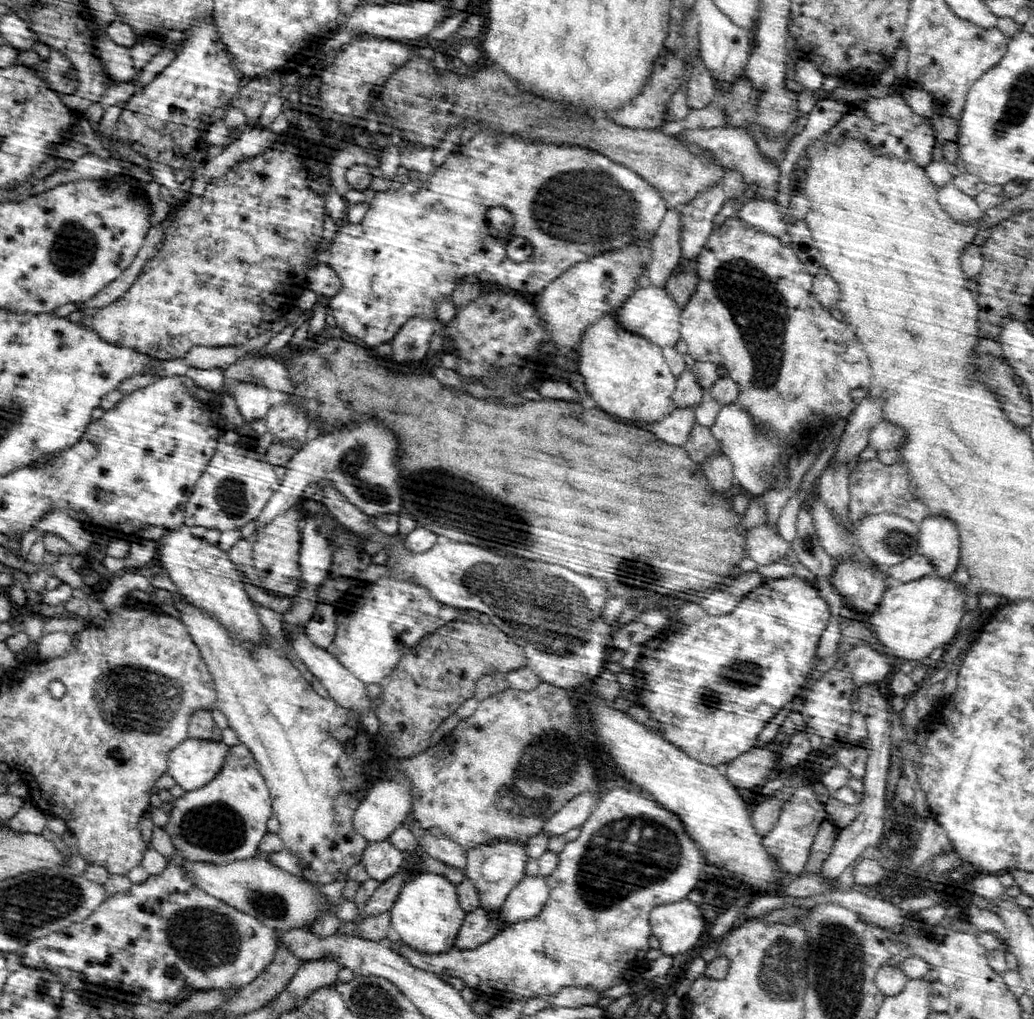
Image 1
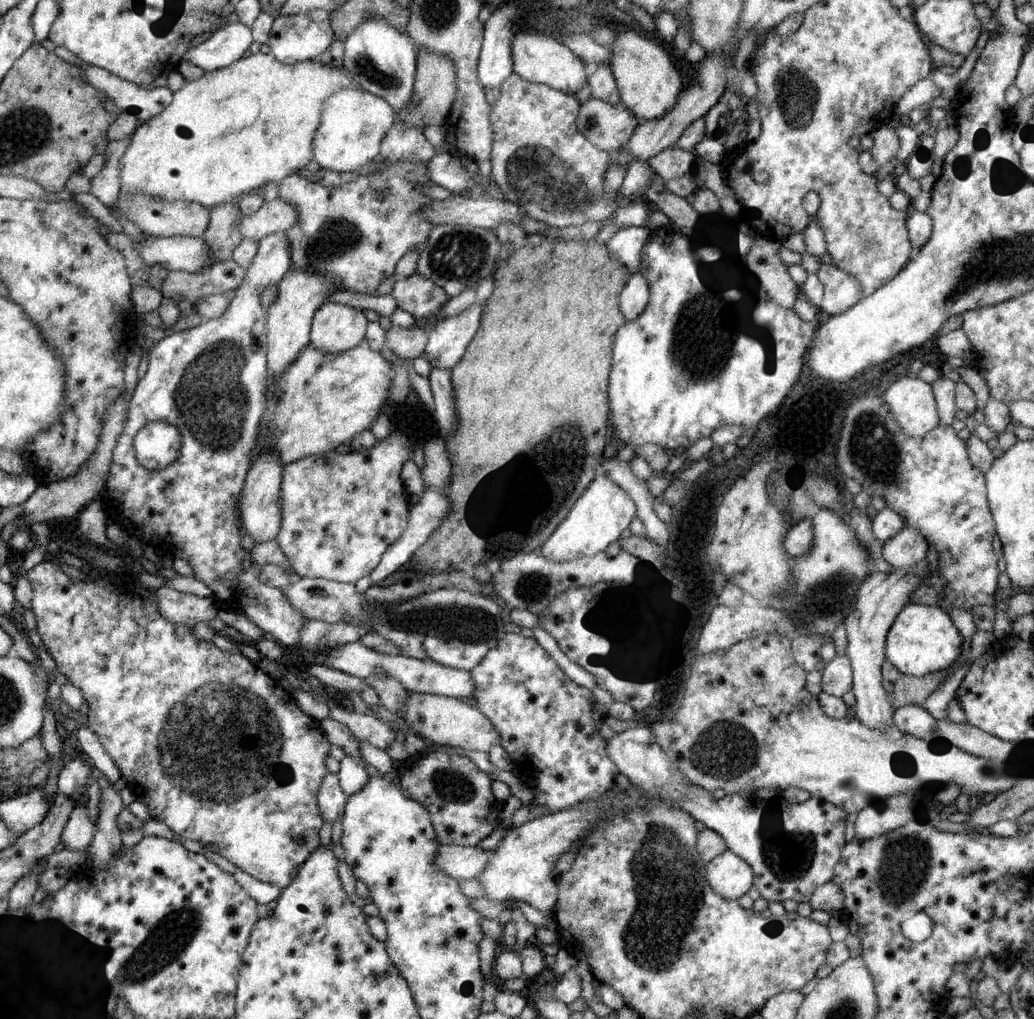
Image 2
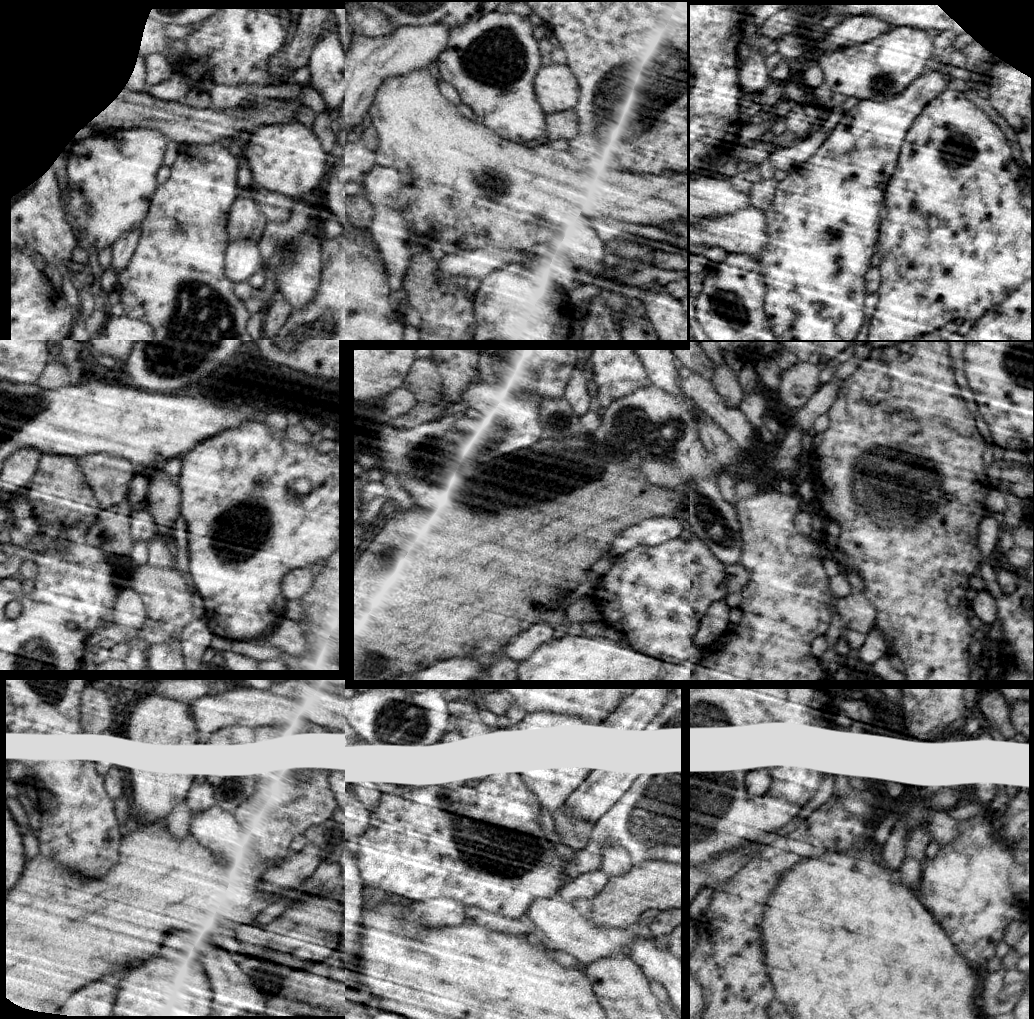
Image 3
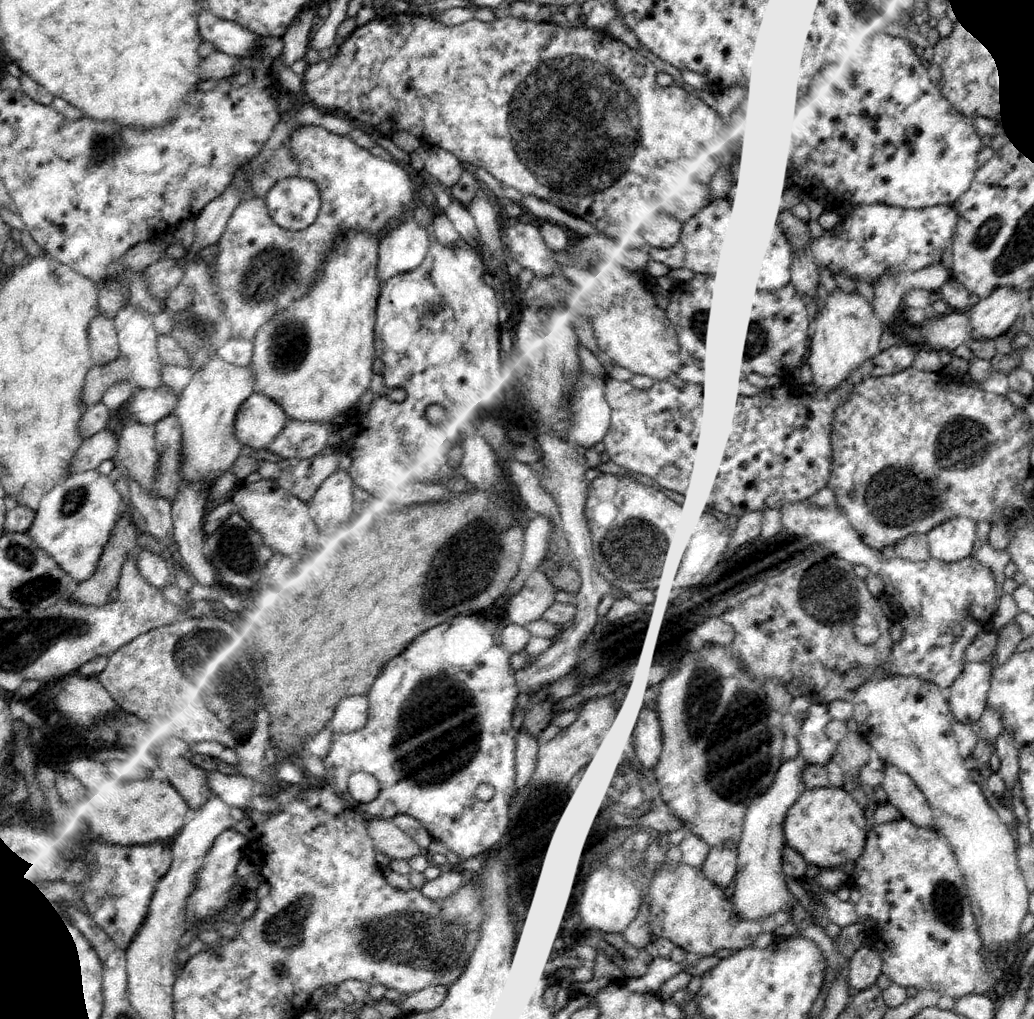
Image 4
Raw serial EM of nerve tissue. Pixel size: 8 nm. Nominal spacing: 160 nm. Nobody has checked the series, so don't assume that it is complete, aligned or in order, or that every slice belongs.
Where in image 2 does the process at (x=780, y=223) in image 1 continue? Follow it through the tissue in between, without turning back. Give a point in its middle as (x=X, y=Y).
(x=227, y=276)

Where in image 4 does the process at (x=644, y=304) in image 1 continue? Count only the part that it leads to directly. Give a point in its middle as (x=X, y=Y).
(x=259, y=419)

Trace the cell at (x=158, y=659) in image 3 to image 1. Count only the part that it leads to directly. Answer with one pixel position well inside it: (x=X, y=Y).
(x=867, y=665)

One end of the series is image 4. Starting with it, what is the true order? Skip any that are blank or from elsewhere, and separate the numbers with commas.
4, 2, 3, 1

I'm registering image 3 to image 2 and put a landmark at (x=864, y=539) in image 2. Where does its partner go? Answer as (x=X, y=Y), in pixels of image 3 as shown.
(x=265, y=274)

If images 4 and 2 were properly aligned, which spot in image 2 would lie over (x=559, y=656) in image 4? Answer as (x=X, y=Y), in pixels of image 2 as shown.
(x=671, y=496)

